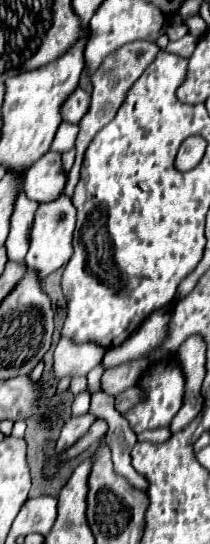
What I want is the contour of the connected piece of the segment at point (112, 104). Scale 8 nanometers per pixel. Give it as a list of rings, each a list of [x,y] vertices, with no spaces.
[[[133,41],[133,43],[127,43],[123,45],[117,53],[109,55],[101,67],[97,69],[97,73],[93,75],[93,93],[91,93],[91,105],[89,105],[89,113],[85,113],[83,121],[79,123],[79,135],[77,135],[77,141],[75,141],[75,149],[77,149],[77,157],[75,157],[75,165],[73,169],[69,171],[67,175],[67,185],[65,185],[65,193],[71,197],[73,195],[73,189],[75,189],[75,183],[79,181],[79,169],[81,169],[81,163],[83,163],[83,153],[87,149],[87,145],[91,143],[91,139],[99,133],[99,129],[103,129],[117,113],[117,109],[121,107],[123,99],[125,99],[125,93],[129,91],[129,87],[133,85],[133,81],[139,79],[139,75],[147,69],[147,65],[155,59],[155,55],[159,53],[159,45],[153,43],[153,41]]]

